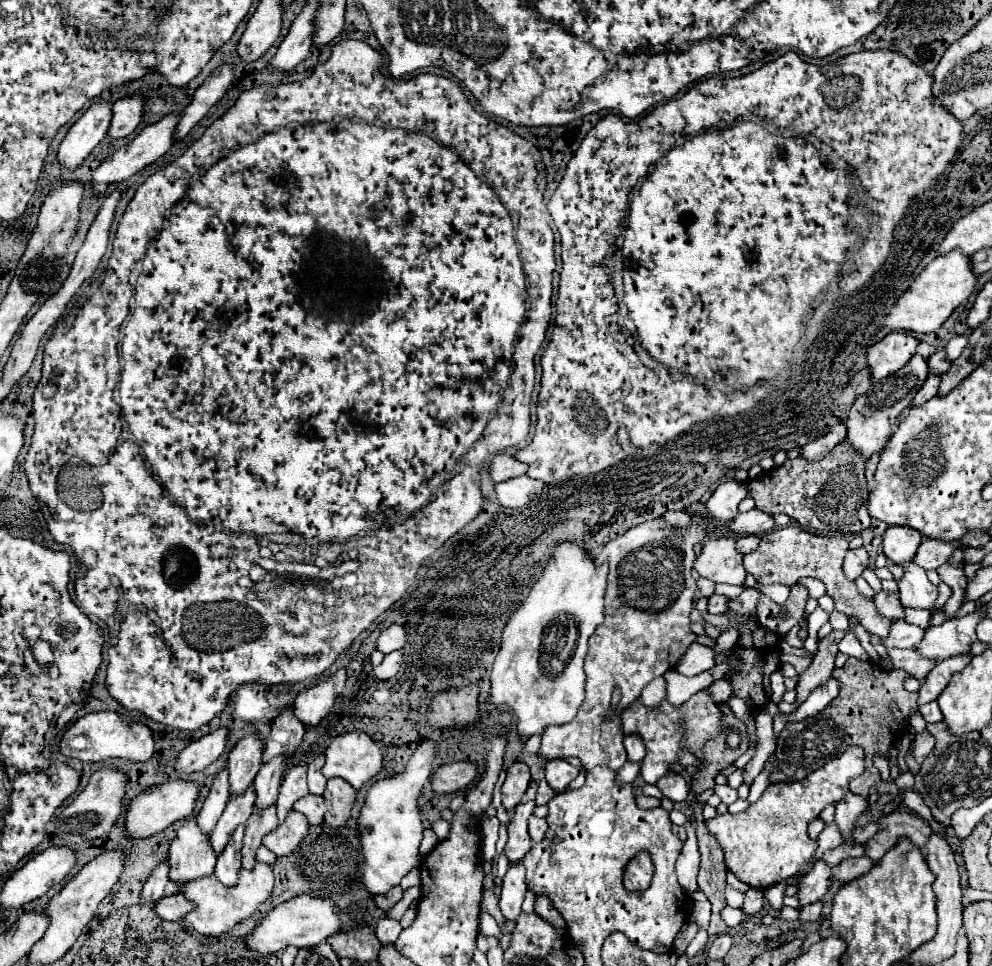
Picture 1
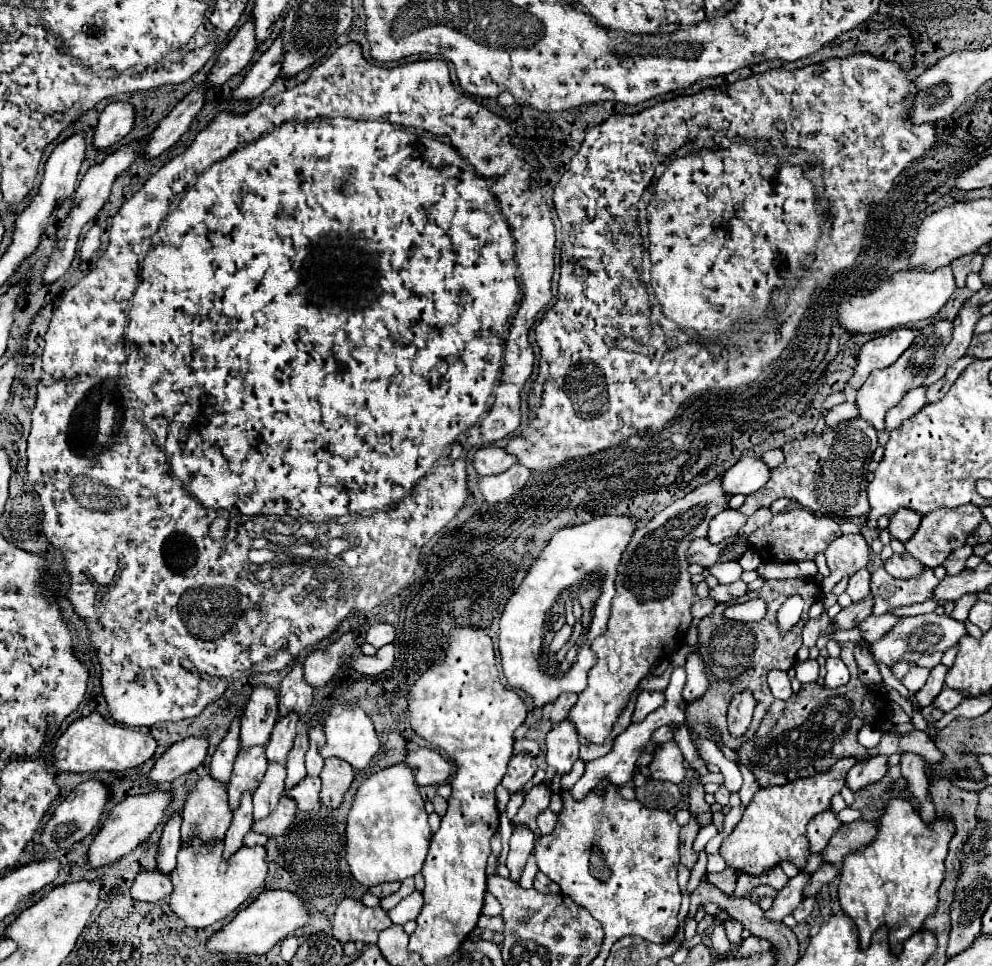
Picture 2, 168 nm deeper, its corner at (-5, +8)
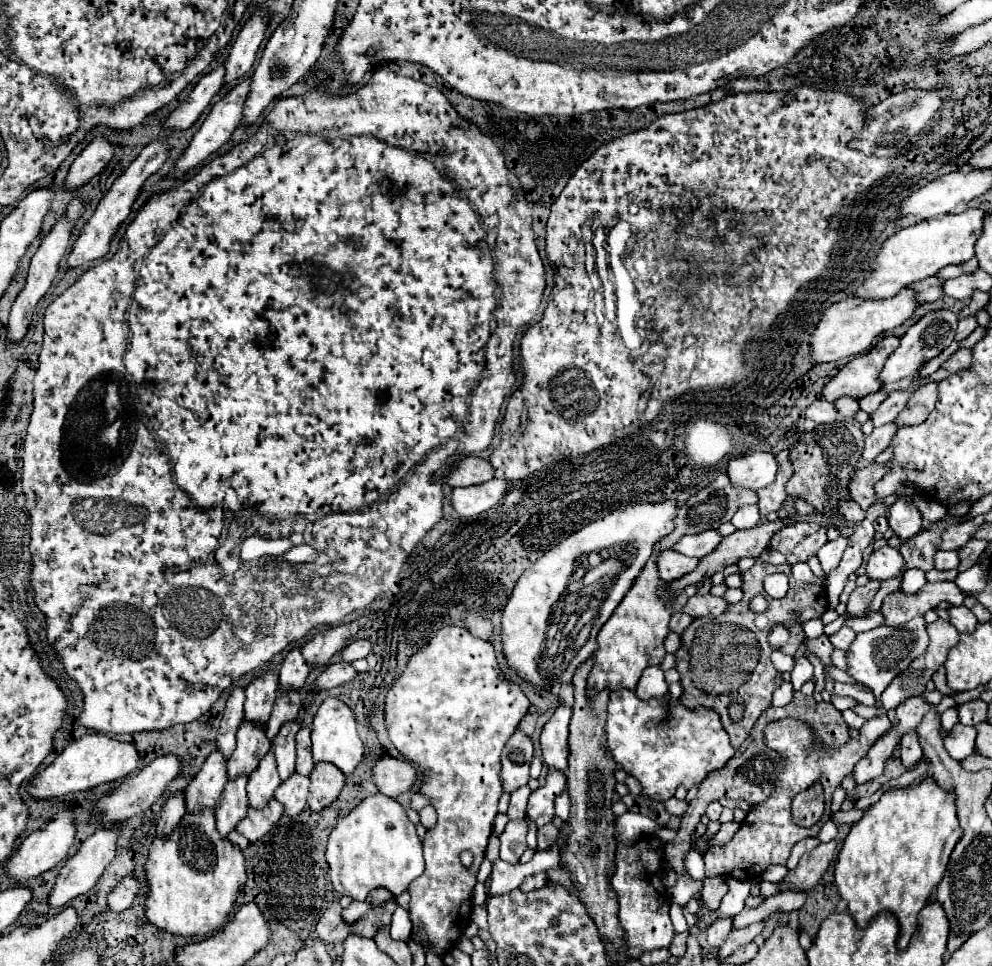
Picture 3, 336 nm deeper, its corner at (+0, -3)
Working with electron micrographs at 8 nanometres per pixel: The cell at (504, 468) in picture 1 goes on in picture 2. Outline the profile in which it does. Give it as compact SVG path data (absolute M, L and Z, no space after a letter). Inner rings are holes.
M486 446L474 454L474 466L480 476L502 474L516 462L518 460L514 460L514 456L510 456L502 446Z

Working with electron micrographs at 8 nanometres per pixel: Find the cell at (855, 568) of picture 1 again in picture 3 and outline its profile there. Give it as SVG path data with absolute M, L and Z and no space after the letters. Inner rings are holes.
M837 537L835 541L827 541L827 543L821 547L821 551L817 553L817 557L819 557L821 567L823 567L825 573L829 573L831 569L835 569L835 567L839 565L845 547L847 547L847 539L845 539L845 537Z

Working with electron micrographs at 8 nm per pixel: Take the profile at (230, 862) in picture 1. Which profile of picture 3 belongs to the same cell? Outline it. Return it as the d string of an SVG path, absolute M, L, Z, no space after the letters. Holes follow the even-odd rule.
M237 775L233 779L227 781L221 801L215 809L215 819L217 819L217 831L221 833L221 837L227 837L227 833L231 829L235 829L235 825L245 817L247 813L247 793L245 793L245 785L247 785L247 775Z

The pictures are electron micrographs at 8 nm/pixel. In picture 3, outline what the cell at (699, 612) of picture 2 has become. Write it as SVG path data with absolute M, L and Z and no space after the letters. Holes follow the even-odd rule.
M677 611L677 613L673 613L673 615L671 615L669 629L671 629L671 631L675 631L675 633L681 633L683 629L687 629L687 627L689 627L689 623L691 623L691 617L689 617L689 615L685 615L683 611Z

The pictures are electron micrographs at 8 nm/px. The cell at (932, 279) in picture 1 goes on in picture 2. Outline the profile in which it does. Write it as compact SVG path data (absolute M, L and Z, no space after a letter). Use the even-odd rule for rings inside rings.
M942 266L936 270L926 270L926 268L904 270L904 272L892 274L892 278L884 282L880 288L864 296L854 296L848 302L840 304L838 320L852 334L858 334L858 332L880 334L886 330L902 328L902 326L936 316L954 292L956 292L956 280L950 266Z

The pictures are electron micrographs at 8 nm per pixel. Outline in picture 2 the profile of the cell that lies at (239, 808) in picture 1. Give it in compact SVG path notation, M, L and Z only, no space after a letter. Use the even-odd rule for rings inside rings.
M254 746L248 750L240 750L236 764L234 764L234 772L228 784L228 800L230 800L230 810L234 812L234 808L238 808L240 800L242 800L242 792L254 792L254 788L260 784L262 776L266 774L266 756L264 756L264 748Z

